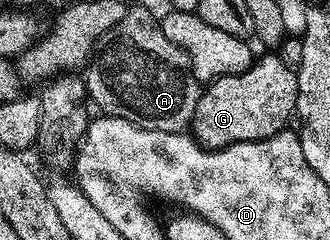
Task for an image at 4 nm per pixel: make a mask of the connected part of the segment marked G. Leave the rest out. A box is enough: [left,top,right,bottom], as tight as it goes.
[191,54,297,150]

